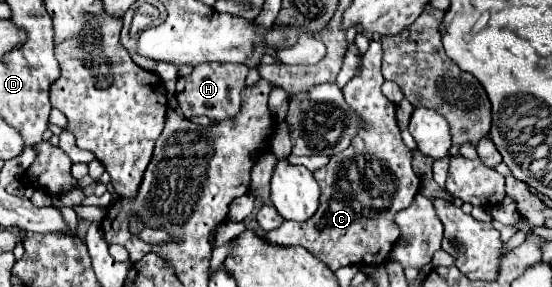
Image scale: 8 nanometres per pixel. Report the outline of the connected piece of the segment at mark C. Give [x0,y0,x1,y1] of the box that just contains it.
[266,41,420,271]

